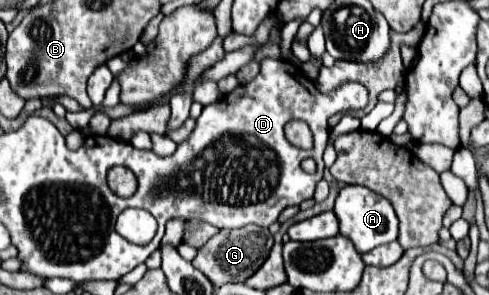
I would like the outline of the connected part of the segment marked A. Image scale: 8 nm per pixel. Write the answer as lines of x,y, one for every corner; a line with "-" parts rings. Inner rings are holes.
346,185
336,199
334,213
340,221
340,233
356,245
358,253
368,253
378,245
392,243
398,239
398,219
390,201
362,185

